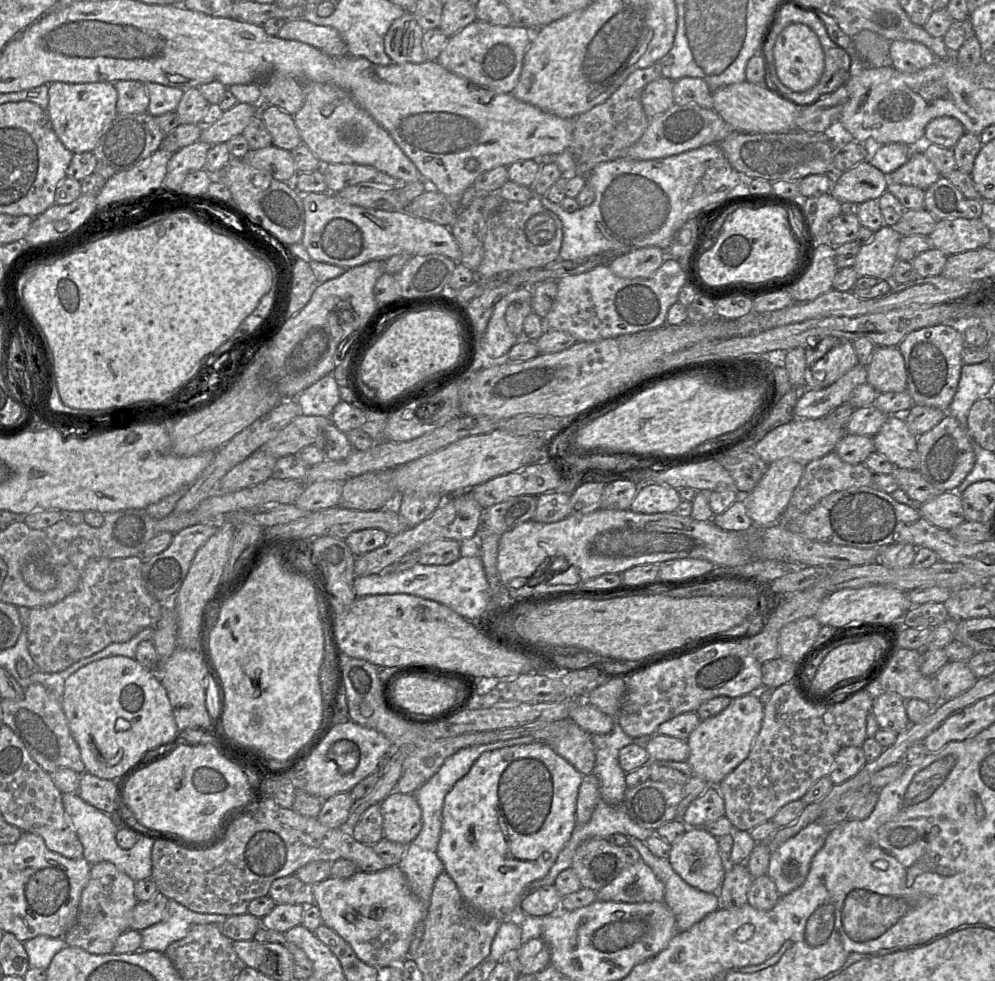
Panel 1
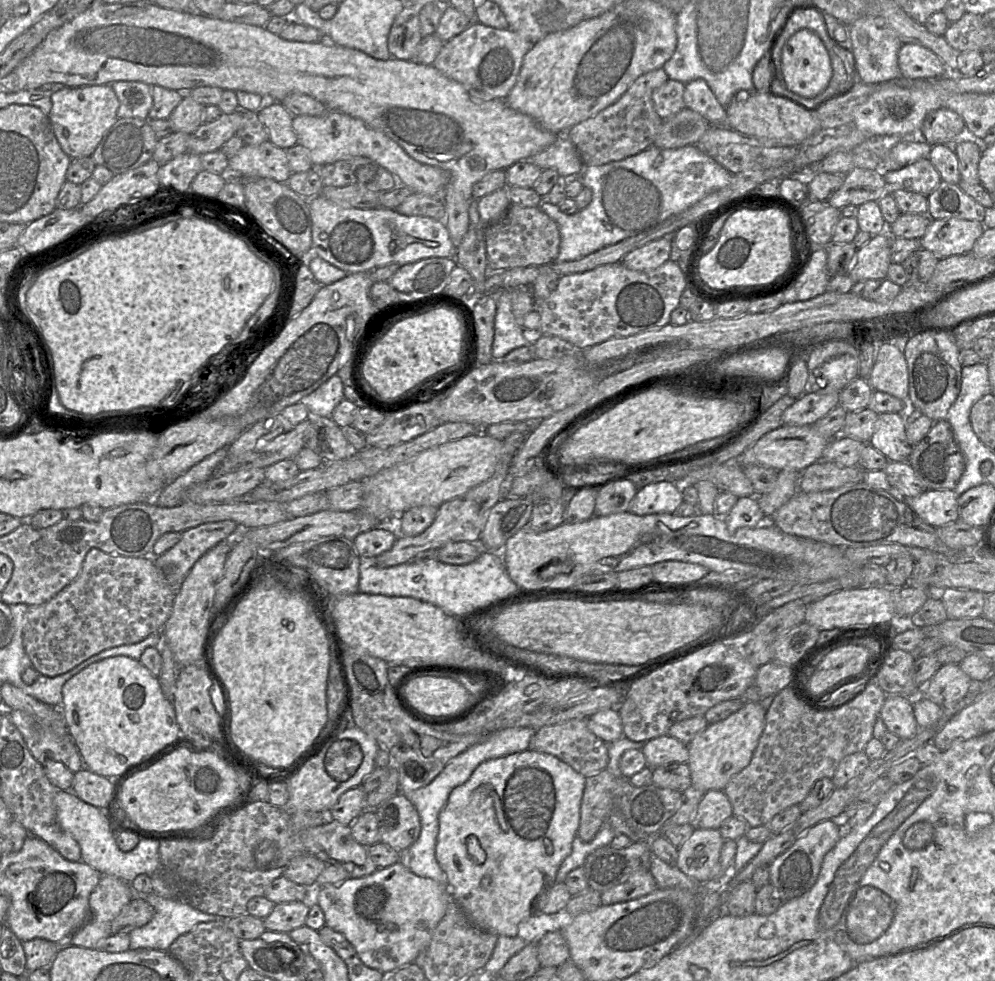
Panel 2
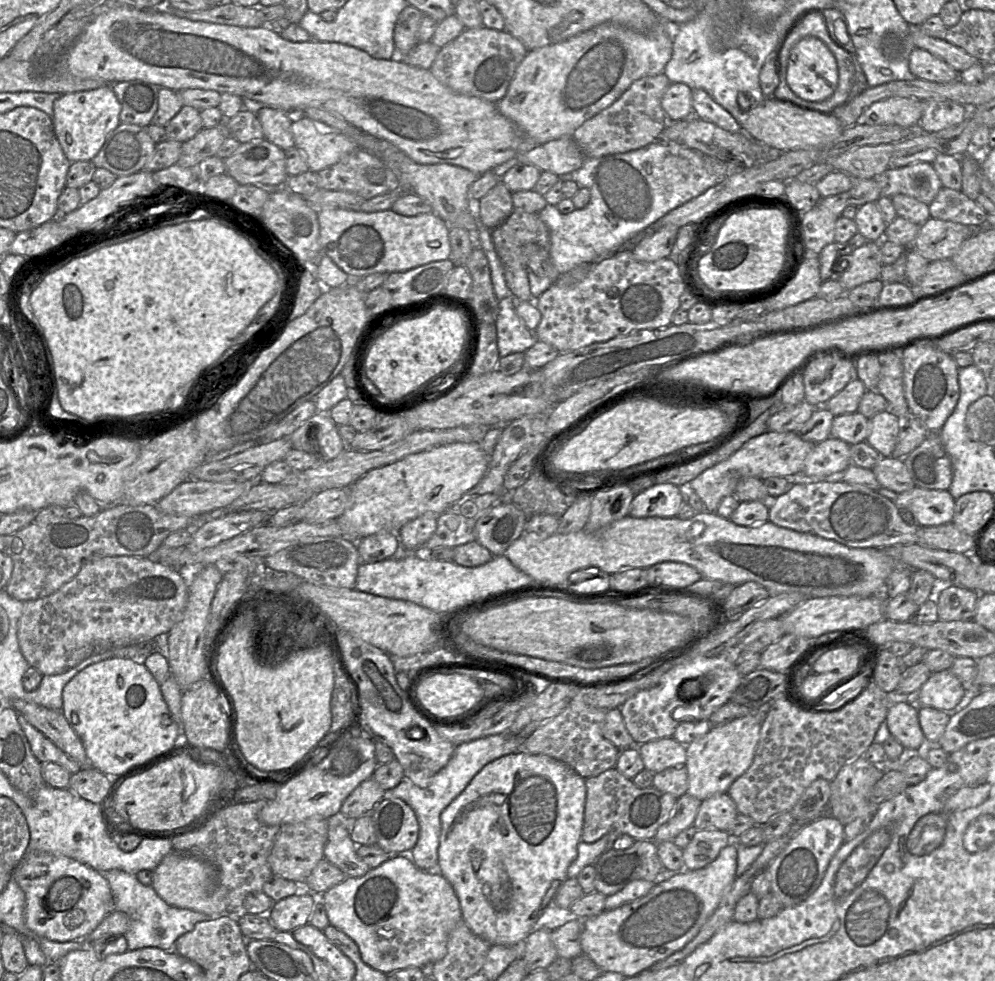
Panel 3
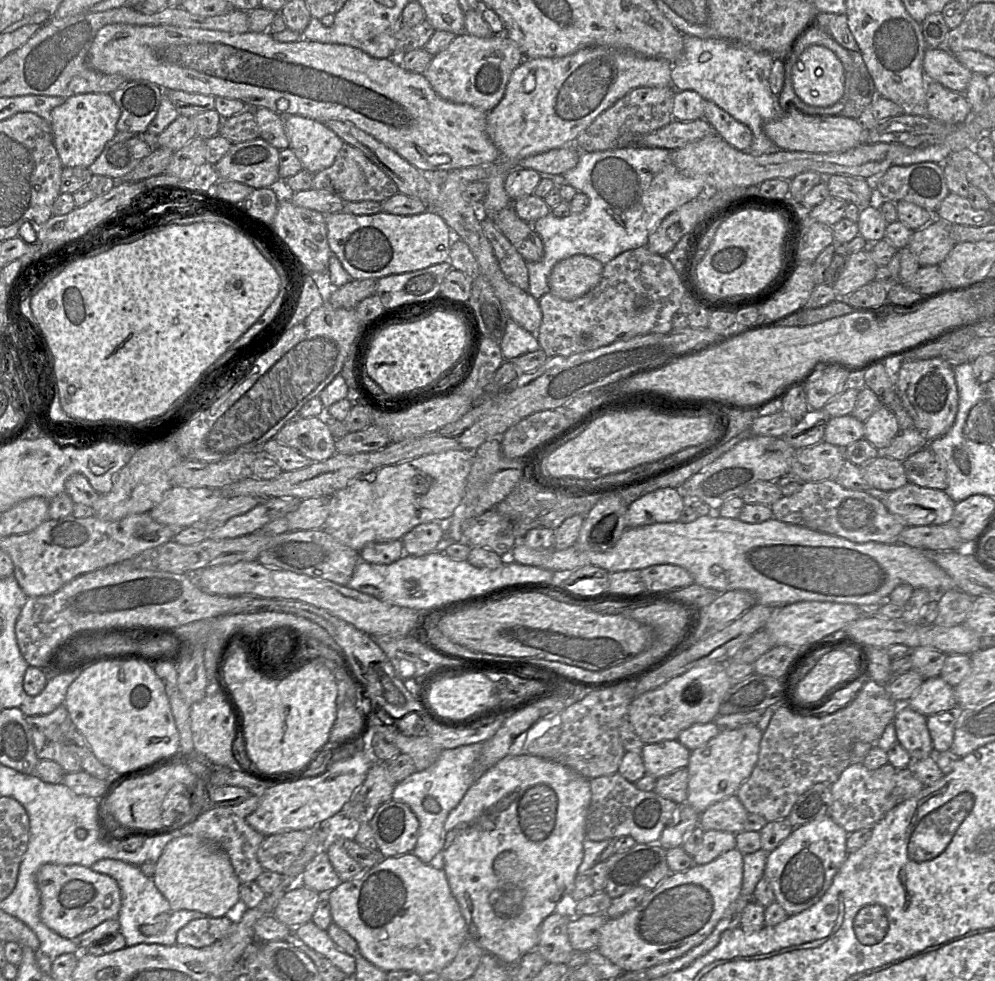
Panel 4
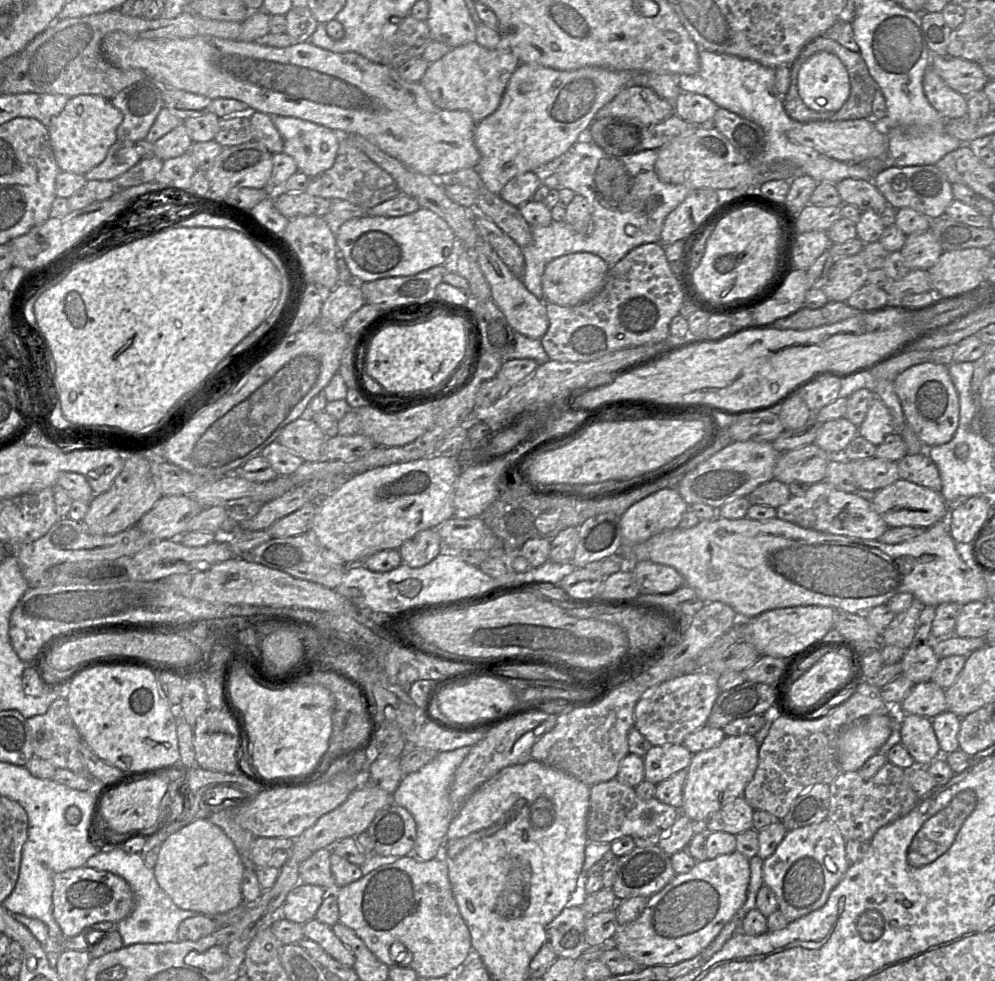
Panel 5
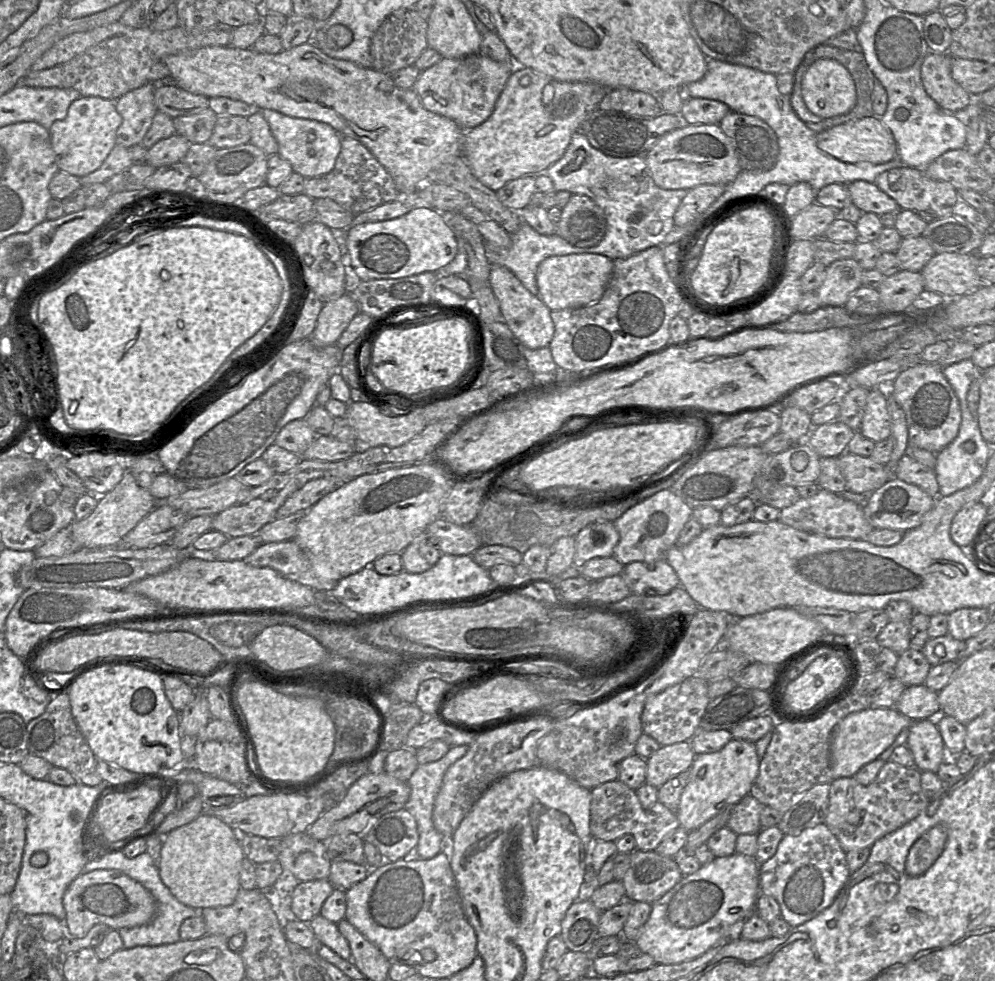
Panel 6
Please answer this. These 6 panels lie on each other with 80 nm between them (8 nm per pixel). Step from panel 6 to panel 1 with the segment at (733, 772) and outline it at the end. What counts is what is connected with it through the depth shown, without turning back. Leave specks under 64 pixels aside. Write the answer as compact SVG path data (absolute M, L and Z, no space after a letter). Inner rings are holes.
M751 693L732 699L730 705L721 713L701 721L687 739L687 762L692 769L692 776L706 780L710 786L718 786L748 757L761 729L763 717L764 705L758 693Z

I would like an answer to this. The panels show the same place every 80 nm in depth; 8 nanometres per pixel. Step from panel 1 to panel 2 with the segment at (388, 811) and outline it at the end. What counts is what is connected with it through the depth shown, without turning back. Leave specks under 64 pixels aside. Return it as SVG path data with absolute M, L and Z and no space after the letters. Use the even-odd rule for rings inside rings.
M397 793L376 809L379 840L397 851L407 850L420 834L420 818L404 794Z

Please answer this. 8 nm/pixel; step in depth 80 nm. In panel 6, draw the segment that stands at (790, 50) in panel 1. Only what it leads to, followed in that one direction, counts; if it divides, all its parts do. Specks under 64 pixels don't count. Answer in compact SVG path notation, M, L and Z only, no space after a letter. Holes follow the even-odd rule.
M820 58L805 72L801 93L807 108L821 118L848 113L856 104L856 88L849 71L838 61Z

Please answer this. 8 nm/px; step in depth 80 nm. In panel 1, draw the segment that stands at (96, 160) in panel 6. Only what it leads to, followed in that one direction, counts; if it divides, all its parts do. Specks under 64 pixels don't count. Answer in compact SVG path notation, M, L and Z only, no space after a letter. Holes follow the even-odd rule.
M53 82L49 84L48 95L47 112L52 127L63 145L73 154L92 152L107 127L118 115L118 93L111 83Z

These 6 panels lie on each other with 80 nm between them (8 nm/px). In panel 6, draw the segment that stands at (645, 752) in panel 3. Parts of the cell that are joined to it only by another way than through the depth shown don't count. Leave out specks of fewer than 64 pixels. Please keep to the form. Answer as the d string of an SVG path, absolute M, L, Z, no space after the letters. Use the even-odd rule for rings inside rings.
M690 741L661 746L646 760L646 783L661 787L669 779L689 770L695 757Z

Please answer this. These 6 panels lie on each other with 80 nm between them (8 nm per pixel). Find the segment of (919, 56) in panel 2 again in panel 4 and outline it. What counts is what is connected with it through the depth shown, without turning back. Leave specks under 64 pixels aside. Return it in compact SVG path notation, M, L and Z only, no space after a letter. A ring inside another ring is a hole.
M926 48L923 71L928 81L935 81L945 88L959 93L965 92L973 74L946 48Z

